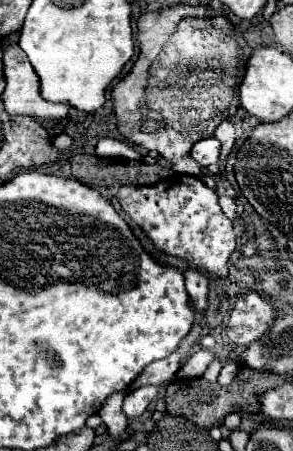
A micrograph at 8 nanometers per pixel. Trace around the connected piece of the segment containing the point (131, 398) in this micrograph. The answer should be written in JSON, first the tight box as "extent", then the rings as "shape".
{"extent":[123,386,159,418],"shape":[[[141,386],[133,392],[129,392],[123,400],[123,412],[127,418],[137,418],[141,416],[147,406],[159,396],[159,386]]]}

